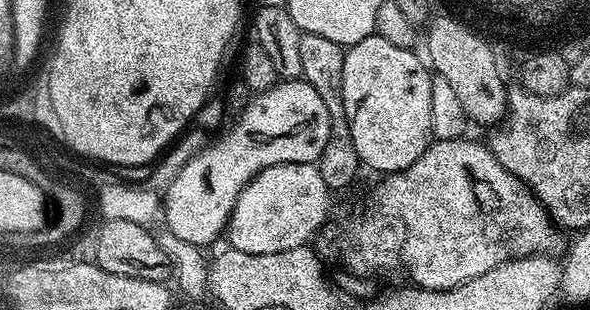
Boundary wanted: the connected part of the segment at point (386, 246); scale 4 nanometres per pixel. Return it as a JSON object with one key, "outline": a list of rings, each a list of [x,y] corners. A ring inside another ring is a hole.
{"outline":[[[444,138],[441,142],[433,141],[426,148],[426,152],[422,152],[422,156],[414,160],[414,164],[410,164],[410,168],[399,170],[396,174],[389,174],[378,180],[380,181],[369,192],[363,204],[353,208],[350,214],[352,224],[348,238],[340,238],[336,242],[338,247],[347,248],[346,262],[351,267],[349,269],[355,273],[365,274],[364,272],[368,270],[402,270],[412,277],[409,278],[411,285],[420,286],[423,290],[449,290],[490,272],[490,268],[498,268],[498,264],[506,264],[515,258],[525,258],[531,254],[548,254],[560,242],[561,231],[548,217],[548,211],[544,209],[544,205],[532,195],[532,191],[527,189],[524,183],[519,182],[510,172],[506,172],[502,164],[498,164],[498,160],[483,141],[471,142],[468,138]]]}

